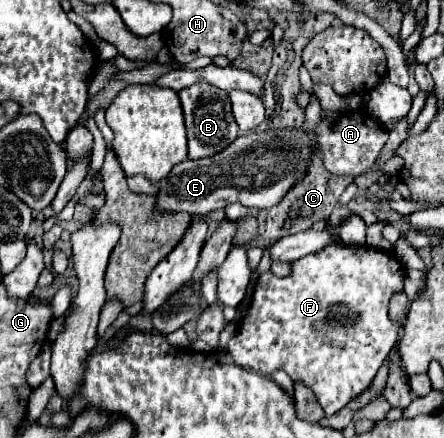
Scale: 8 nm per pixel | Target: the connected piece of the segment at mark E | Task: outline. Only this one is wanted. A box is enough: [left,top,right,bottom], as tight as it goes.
[156,94,322,216]

